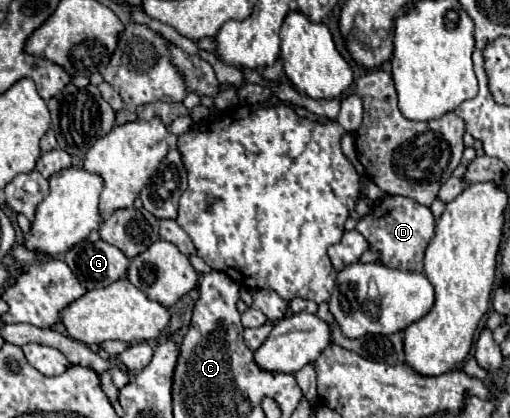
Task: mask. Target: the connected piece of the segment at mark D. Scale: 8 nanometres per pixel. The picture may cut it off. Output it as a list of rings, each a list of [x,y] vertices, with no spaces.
[[[386,195],[380,203],[392,203],[392,211],[384,213],[382,217],[376,217],[374,213],[364,215],[356,225],[356,231],[360,235],[366,235],[366,241],[372,251],[380,251],[380,259],[378,259],[380,265],[394,267],[400,271],[422,273],[424,251],[430,239],[434,237],[434,223],[436,223],[430,207],[418,205],[418,201],[410,201],[410,197],[402,197],[402,195]]]

